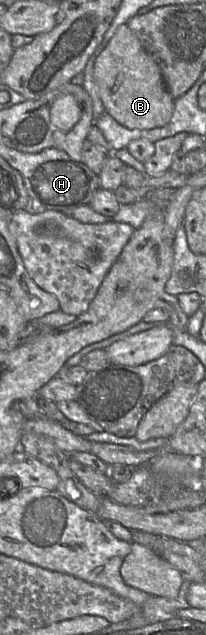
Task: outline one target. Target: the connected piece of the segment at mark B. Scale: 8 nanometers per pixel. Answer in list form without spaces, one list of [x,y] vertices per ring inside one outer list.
[[[127,23],[117,28],[101,52],[96,52],[93,76],[105,112],[120,125],[128,129],[154,129],[170,122],[175,99],[165,85],[159,65]]]

